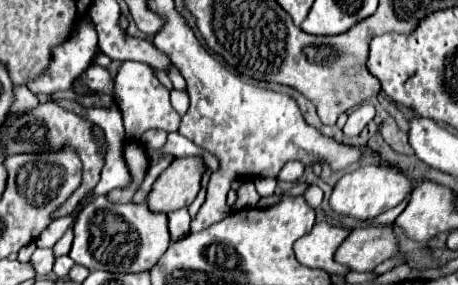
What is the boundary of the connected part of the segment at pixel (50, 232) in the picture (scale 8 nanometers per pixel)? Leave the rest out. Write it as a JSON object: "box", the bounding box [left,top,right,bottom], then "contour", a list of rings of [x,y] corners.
{"box":[35,213,74,248],"contour":[[[73,213],[54,220],[35,240],[38,248],[52,248],[74,222]]]}

